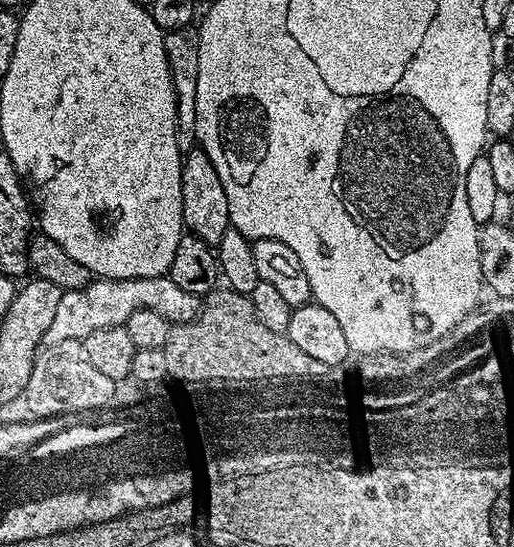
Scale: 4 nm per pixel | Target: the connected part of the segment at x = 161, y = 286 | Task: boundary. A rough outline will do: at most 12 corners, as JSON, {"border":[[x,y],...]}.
{"border":[[167,275],[64,292],[44,343],[83,341],[139,311],[189,323],[201,296]]}

